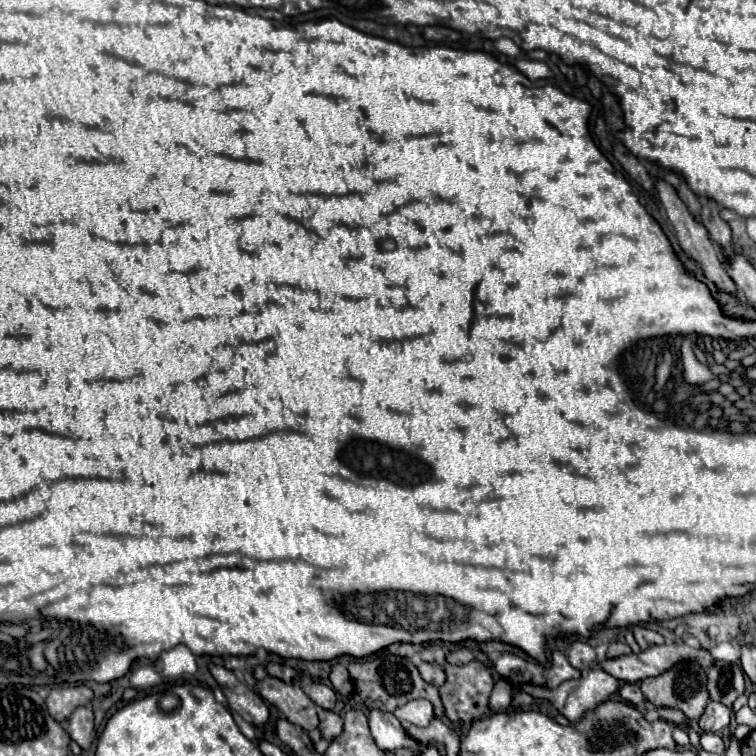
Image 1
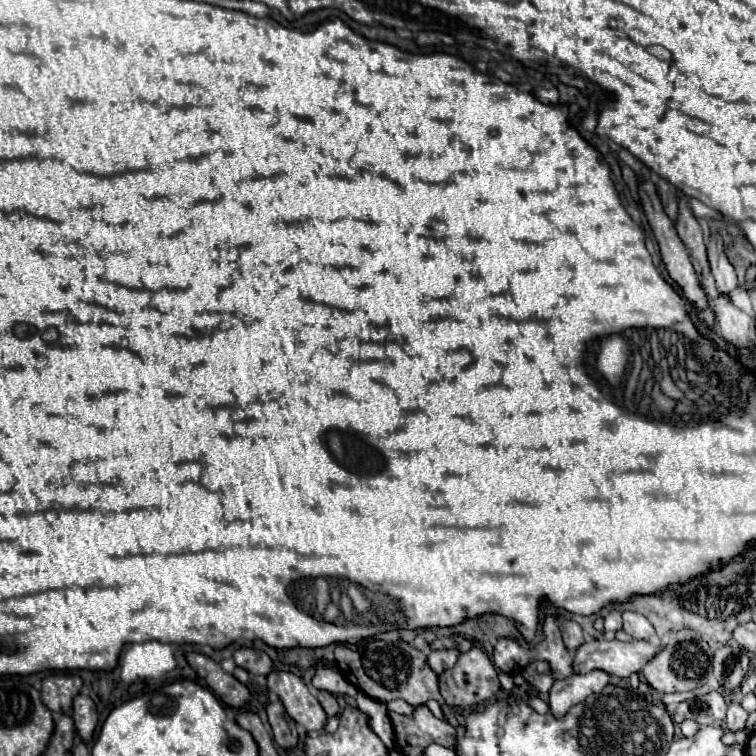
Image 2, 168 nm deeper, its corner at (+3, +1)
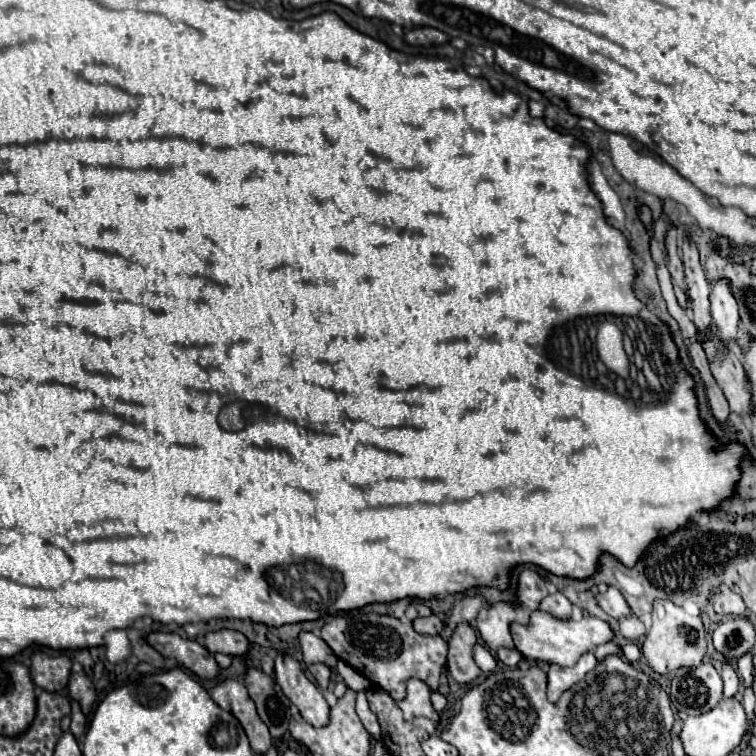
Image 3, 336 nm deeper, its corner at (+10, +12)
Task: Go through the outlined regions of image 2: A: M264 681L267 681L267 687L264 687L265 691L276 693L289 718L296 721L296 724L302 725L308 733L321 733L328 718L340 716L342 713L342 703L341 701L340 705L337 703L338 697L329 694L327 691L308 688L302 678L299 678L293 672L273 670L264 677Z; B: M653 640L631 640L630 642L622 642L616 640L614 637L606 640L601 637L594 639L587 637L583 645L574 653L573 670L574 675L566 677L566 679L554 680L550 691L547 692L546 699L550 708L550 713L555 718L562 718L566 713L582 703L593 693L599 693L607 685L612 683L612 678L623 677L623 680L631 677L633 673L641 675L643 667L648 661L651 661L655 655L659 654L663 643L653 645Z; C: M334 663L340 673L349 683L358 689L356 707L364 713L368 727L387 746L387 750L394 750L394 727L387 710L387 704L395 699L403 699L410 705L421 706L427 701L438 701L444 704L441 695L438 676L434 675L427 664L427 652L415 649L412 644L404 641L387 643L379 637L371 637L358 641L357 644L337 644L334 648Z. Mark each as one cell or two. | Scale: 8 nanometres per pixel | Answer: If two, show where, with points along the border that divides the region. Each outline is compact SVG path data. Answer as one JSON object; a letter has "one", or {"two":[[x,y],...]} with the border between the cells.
{"A":{"two":[[311,689],[311,693],[317,699],[327,718]]},"B":{"two":[[574,674],[600,669],[611,678]]},"C":{"two":[[358,692],[361,691],[385,704]]}}

